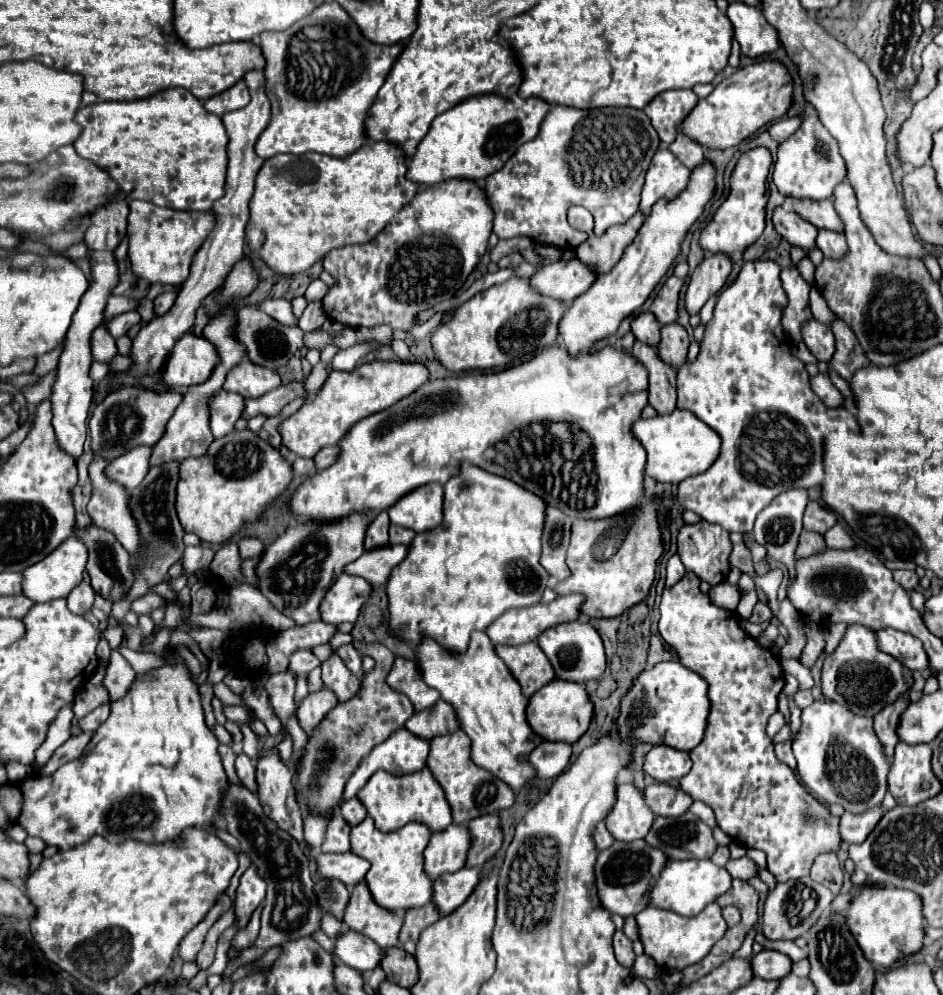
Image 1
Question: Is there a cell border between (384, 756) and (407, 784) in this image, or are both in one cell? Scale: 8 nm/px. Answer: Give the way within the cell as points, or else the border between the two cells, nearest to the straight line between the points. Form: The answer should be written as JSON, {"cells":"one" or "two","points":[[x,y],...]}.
{"cells":"two","points":[[356,797],[358,791],[376,771],[384,770],[394,775],[405,775],[421,771],[427,766]]}

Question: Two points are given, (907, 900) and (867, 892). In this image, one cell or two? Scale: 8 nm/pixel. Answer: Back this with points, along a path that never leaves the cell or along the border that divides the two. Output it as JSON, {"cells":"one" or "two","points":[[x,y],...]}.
{"cells":"one","points":[[888,894]]}

